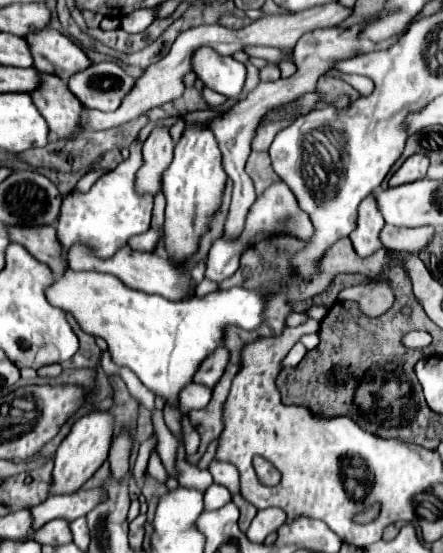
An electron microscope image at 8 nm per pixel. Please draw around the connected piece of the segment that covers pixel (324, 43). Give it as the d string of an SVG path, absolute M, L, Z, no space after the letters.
M357 24L357 26L351 26L351 28L333 26L333 28L321 28L321 30L311 30L311 32L303 34L301 40L295 46L297 72L291 78L279 80L279 84L263 84L261 82L245 100L231 106L219 118L211 120L213 132L217 134L217 140L219 140L219 146L221 146L225 172L233 180L233 198L231 198L231 208L229 208L229 214L227 214L227 220L225 220L225 234L237 234L237 230L241 230L241 222L245 222L245 214L257 198L257 194L253 190L253 180L245 172L245 162L247 162L247 156L251 152L251 142L255 138L257 126L261 124L263 116L269 110L275 110L283 104L291 104L291 102L299 100L303 94L313 92L319 76L323 76L327 70L331 70L335 60L351 58L353 46L357 46L357 30L361 30L361 26L363 24Z

